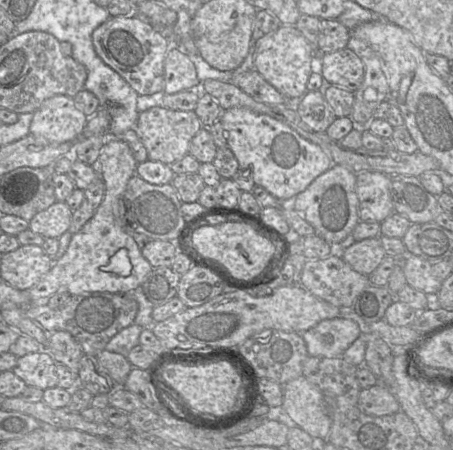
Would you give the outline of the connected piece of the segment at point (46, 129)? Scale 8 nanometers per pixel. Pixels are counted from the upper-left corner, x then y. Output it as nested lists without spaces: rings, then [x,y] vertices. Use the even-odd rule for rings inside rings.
[[[55,95],[33,113],[30,134],[49,143],[74,142],[81,137],[87,120],[74,98]]]

